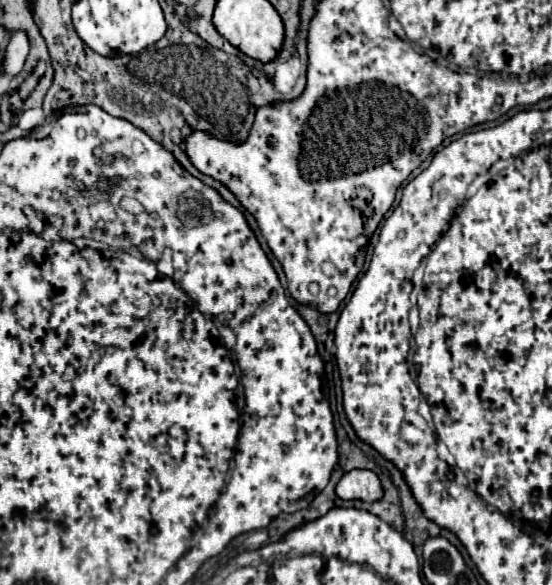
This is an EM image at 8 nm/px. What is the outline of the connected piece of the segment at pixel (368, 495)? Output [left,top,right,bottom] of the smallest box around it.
[337,471,383,501]

